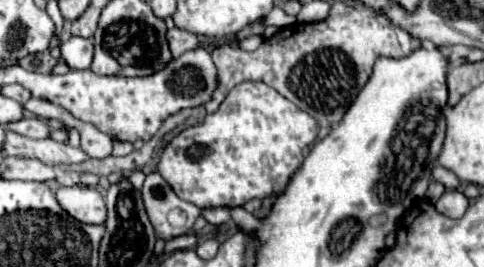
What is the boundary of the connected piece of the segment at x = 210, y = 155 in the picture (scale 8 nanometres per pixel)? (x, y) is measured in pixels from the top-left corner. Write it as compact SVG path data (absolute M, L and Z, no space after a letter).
M244 81L228 93L214 115L206 115L206 121L202 125L182 131L168 143L160 157L158 173L168 181L168 185L172 185L174 193L180 199L190 201L200 209L240 207L250 199L264 199L282 193L304 159L304 147L308 147L316 139L316 131L316 119L300 111L272 87L260 81Z

